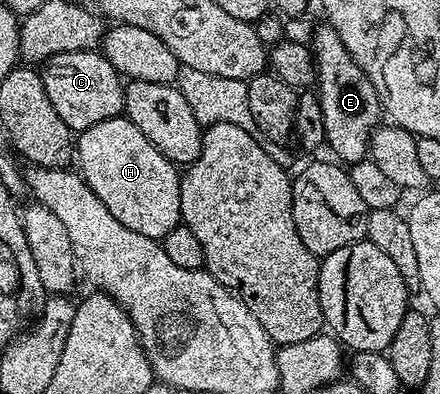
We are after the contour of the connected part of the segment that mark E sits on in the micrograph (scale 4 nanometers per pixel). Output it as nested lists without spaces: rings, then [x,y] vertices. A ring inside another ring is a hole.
[[[321,25],[315,28],[310,48],[315,59],[316,79],[314,90],[320,96],[324,118],[324,143],[333,151],[341,164],[361,163],[368,155],[368,141],[372,132],[382,123],[380,98],[370,77],[354,61],[342,45],[342,37],[334,28]]]

